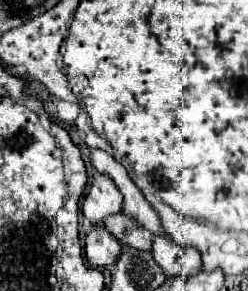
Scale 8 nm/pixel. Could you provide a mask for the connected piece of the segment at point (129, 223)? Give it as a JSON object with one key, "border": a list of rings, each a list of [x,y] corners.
{"border":[[[124,211],[108,215],[106,217],[106,229],[110,229],[110,233],[114,237],[118,237],[118,241],[122,245],[130,245],[130,247],[144,249],[144,251],[152,249],[154,235],[148,229],[144,229],[134,217],[126,215]]]}

